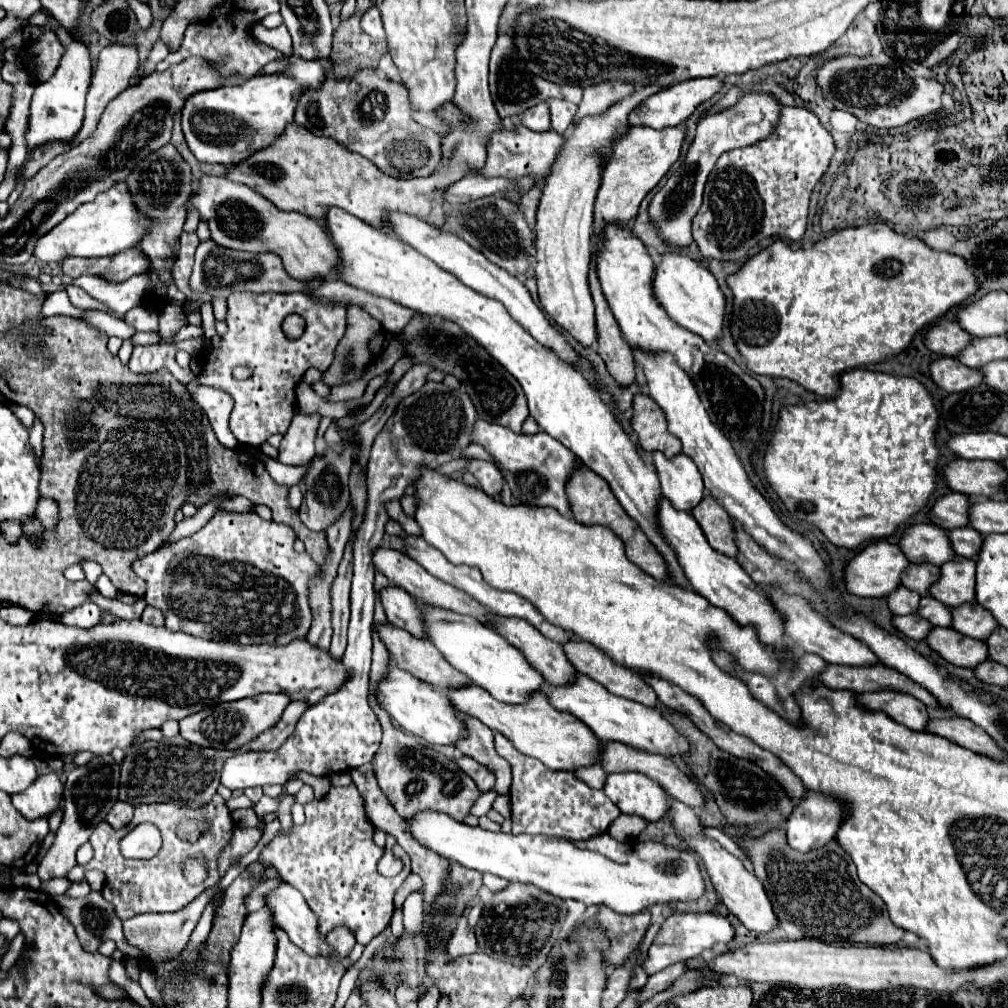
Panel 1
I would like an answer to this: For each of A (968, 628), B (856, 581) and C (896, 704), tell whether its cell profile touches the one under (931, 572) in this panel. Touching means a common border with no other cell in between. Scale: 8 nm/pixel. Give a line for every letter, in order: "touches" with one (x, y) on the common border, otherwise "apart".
A: apart
B: touches (901, 574)
C: apart

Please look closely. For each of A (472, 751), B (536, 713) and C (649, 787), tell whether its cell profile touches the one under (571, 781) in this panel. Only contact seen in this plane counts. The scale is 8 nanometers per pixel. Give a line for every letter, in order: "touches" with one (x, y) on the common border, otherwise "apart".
A: touches (505, 759)
B: touches (531, 756)
C: touches (611, 801)

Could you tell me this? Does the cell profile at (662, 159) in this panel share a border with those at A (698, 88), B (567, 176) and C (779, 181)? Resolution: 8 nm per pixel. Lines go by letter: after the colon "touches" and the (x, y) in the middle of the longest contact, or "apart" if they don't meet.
A: touches (656, 127)
B: touches (601, 177)
C: apart

